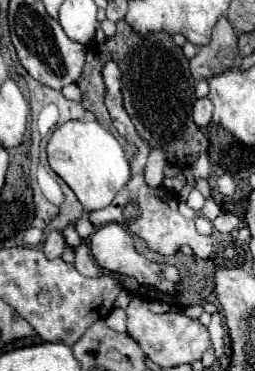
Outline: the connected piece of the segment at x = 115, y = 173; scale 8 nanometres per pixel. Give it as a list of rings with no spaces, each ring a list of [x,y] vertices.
[[[75,119],[59,125],[47,143],[47,157],[51,169],[73,189],[85,213],[101,209],[101,203],[111,203],[131,179],[125,149],[97,119]]]

